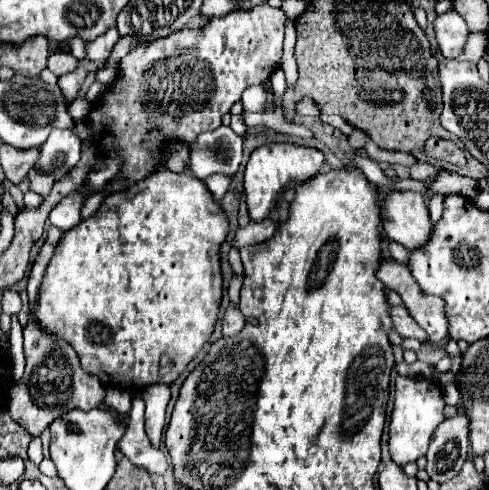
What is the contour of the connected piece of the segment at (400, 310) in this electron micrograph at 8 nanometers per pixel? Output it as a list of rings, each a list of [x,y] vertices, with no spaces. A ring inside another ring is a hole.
[[[394,306],[390,310],[392,314],[392,320],[394,320],[394,326],[396,326],[396,332],[402,336],[402,338],[416,338],[420,342],[426,342],[428,336],[426,332],[414,322],[414,318],[410,316],[410,312],[404,308],[404,306]]]

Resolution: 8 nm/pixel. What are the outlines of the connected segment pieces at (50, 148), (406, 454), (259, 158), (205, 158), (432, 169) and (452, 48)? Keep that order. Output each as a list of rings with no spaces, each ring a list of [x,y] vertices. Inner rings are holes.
[[[54,130],[40,150],[42,150],[42,154],[38,158],[38,166],[46,168],[48,172],[54,172],[56,180],[62,178],[80,160],[80,140],[76,138],[76,132],[72,132],[72,130]]]
[[[402,376],[396,378],[396,400],[394,400],[394,412],[390,420],[390,456],[398,466],[404,466],[408,462],[416,462],[420,456],[426,456],[428,440],[438,428],[438,424],[444,420],[444,398],[442,390],[434,380],[406,380]]]
[[[268,144],[268,146],[256,148],[246,164],[246,174],[244,174],[244,190],[246,190],[246,202],[248,202],[248,212],[250,212],[252,222],[262,222],[268,216],[278,192],[286,184],[290,182],[298,184],[298,182],[304,182],[306,178],[316,176],[322,164],[324,164],[322,152],[310,146]]]
[[[220,126],[204,132],[198,142],[190,146],[190,170],[204,180],[210,174],[234,176],[242,162],[244,138],[234,134],[230,126]]]
[[[416,162],[412,166],[412,172],[410,174],[412,174],[414,180],[420,180],[420,182],[430,184],[432,180],[436,180],[436,176],[440,174],[440,170],[438,170],[438,166],[432,166],[428,162]]]
[[[458,12],[440,14],[434,20],[434,30],[438,48],[442,50],[444,58],[458,58],[464,52],[464,44],[470,36],[470,30]]]

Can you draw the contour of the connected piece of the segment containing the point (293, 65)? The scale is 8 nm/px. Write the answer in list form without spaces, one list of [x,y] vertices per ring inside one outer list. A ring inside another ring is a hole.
[[[288,19],[283,43],[283,56],[280,63],[280,66],[285,73],[286,83],[288,86],[294,85],[298,80],[298,67],[294,57],[296,39],[295,23],[291,19]]]

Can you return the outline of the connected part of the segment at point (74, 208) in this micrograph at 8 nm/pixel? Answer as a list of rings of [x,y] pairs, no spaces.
[[[72,192],[70,196],[62,198],[60,204],[50,212],[50,224],[60,228],[62,232],[68,232],[80,222],[80,208],[82,208],[82,202],[78,194]]]

